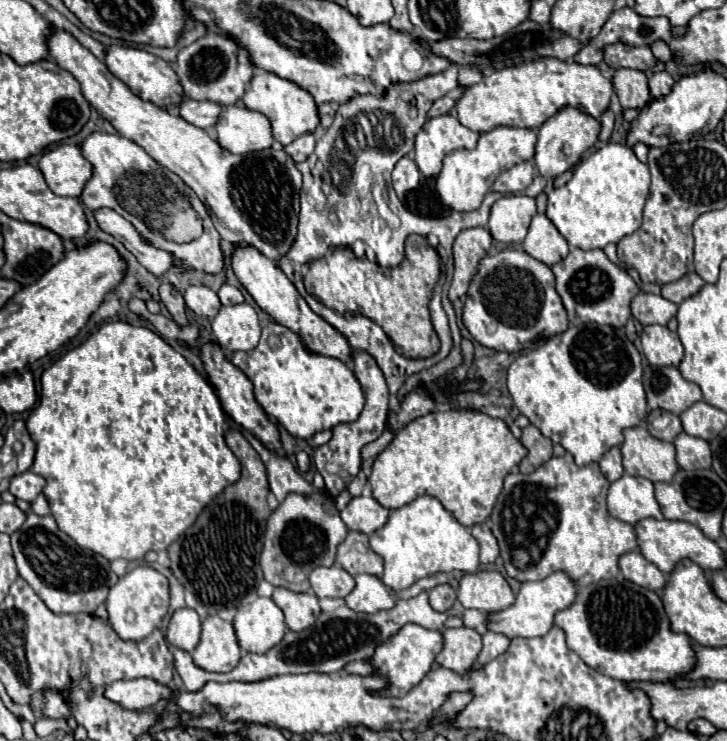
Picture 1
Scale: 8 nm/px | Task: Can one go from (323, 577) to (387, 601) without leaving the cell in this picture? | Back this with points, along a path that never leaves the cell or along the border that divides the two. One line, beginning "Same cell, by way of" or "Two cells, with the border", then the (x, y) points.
Two cells, with the border (344, 598), (346, 598), (346, 596), (348, 596), (348, 594), (352, 592), (352, 590), (356, 587), (354, 577)

